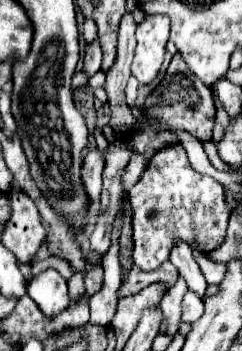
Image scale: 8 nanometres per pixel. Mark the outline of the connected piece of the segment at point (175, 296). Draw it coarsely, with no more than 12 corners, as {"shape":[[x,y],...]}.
{"shape":[[184,277],[160,301],[168,319],[166,335],[178,331],[182,297],[188,287]]}

